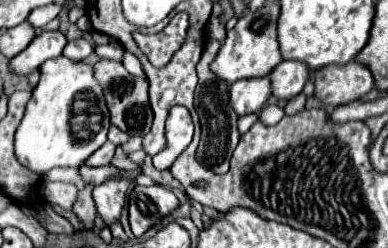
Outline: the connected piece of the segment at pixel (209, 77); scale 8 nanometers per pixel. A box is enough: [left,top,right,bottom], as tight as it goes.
[196,40,240,174]

